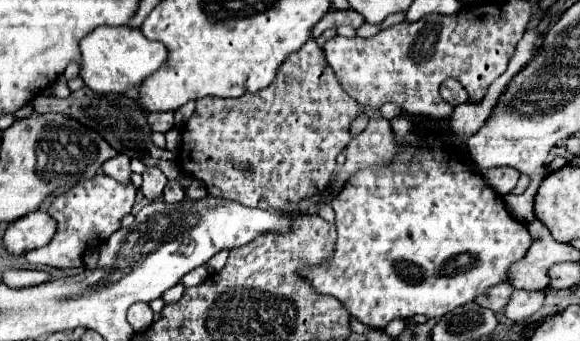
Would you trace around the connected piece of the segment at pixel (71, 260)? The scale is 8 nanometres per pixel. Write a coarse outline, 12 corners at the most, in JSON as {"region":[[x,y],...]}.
{"region":[[107,174],[57,196],[53,240],[31,264],[81,266],[131,214],[135,186]]}

